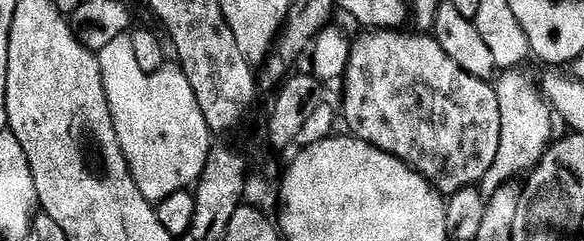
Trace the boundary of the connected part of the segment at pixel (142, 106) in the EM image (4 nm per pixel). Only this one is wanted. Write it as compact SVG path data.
M126 38L113 41L113 45L105 45L101 52L101 62L101 77L105 85L105 97L109 97L113 125L117 129L117 137L121 141L121 149L127 158L131 176L145 199L152 205L158 205L173 193L194 186L208 163L208 155L213 146L213 133L201 114L201 105L197 105L193 85L189 85L189 77L185 77L183 68L178 65L165 65L161 70L145 73L141 65L137 65L133 45Z

